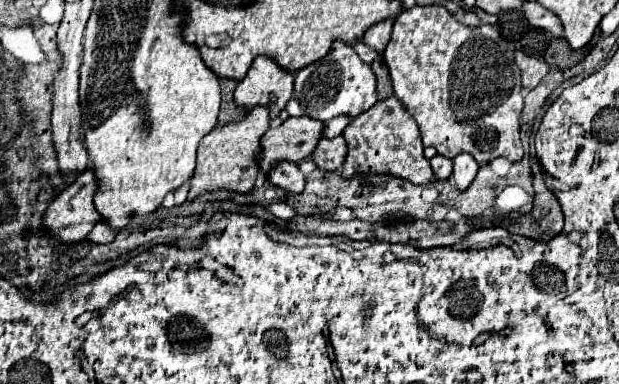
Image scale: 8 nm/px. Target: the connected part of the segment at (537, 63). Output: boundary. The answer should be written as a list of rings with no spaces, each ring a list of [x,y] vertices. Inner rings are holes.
[[[521,51],[515,53],[515,61],[517,61],[517,65],[519,65],[521,73],[523,73],[523,87],[525,87],[525,89],[537,87],[537,85],[541,83],[541,79],[543,79],[543,77],[547,75],[547,71],[549,71],[549,67],[547,67],[545,61],[535,59],[535,57],[529,57],[529,55],[521,53]]]

